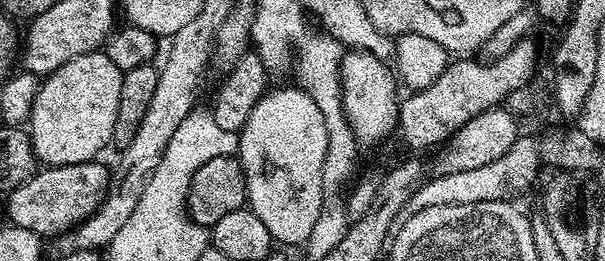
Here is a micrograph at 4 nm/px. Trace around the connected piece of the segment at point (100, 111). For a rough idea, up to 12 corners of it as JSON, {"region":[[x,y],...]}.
{"region":[[98,49],[42,79],[29,133],[44,167],[112,145],[124,71]]}

